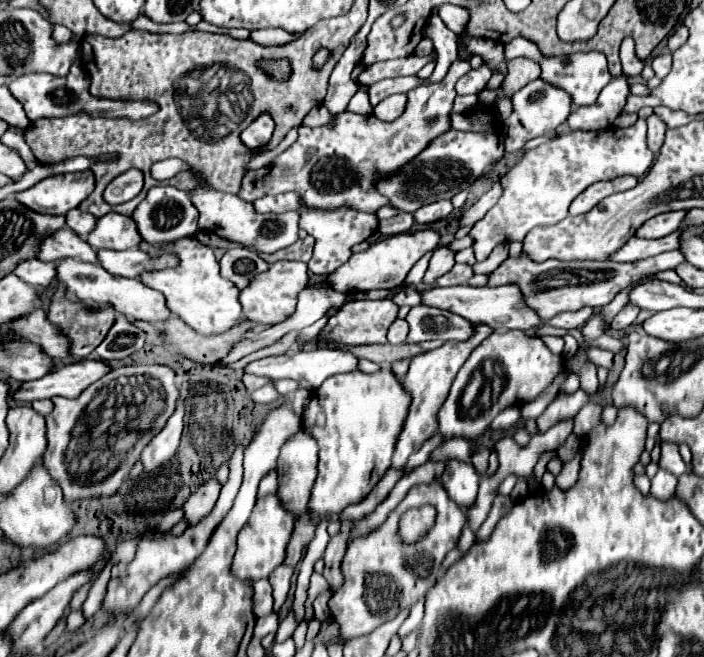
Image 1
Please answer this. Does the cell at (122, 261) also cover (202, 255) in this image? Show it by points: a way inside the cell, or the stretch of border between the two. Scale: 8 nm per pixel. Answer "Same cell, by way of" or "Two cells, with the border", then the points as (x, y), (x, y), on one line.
Two cells, with the border (140, 279), (140, 277), (145, 272), (159, 271), (167, 268), (176, 268), (177, 266), (179, 266), (180, 258), (177, 256), (177, 253), (161, 252)

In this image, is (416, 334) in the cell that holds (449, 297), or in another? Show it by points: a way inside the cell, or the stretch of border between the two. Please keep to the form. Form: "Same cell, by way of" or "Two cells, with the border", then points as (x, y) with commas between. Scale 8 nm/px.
Two cells, with the border (421, 305), (442, 308), (443, 310), (454, 312), (456, 315), (462, 316), (464, 319), (470, 320), (472, 323), (478, 325)

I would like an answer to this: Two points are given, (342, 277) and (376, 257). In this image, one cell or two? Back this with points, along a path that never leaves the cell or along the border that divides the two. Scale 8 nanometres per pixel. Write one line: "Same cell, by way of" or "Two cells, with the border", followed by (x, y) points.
Same cell, by way of (359, 272)

